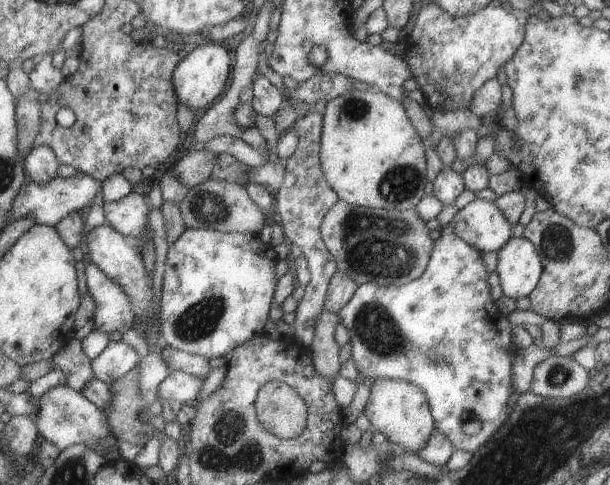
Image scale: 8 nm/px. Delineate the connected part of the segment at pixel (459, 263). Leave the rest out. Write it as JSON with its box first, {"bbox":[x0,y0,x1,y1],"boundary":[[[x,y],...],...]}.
{"bbox":[336,223,519,454],"boundary":[[[451,223],[441,227],[441,235],[437,240],[433,241],[433,249],[429,253],[427,266],[423,269],[423,273],[421,273],[418,279],[401,286],[383,287],[373,283],[363,283],[357,286],[353,296],[339,309],[336,315],[341,325],[347,329],[349,335],[349,344],[351,345],[351,363],[349,363],[349,367],[357,371],[360,378],[371,378],[374,381],[377,379],[397,379],[397,381],[405,381],[405,383],[415,385],[421,393],[425,393],[434,429],[437,429],[441,435],[445,435],[445,439],[449,441],[453,450],[473,454],[485,441],[489,441],[489,437],[497,433],[497,429],[503,425],[503,421],[513,411],[513,405],[515,405],[517,397],[519,397],[519,393],[513,389],[511,372],[516,348],[512,339],[513,324],[509,323],[505,315],[501,315],[493,299],[490,297],[487,283],[485,283],[488,274],[485,272],[480,253],[467,245],[467,243],[464,243],[456,235],[456,230],[457,227]]]}

